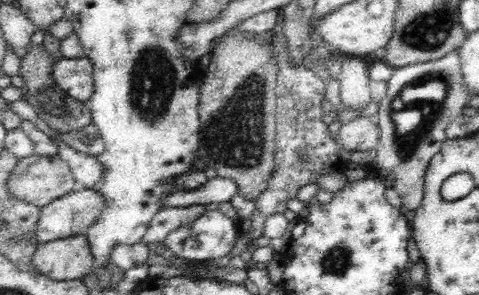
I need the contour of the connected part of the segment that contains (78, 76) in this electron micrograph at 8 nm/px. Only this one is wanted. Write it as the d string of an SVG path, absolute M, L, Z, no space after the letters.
M63 58L53 65L55 85L65 90L72 99L88 103L94 91L93 64L89 58Z

